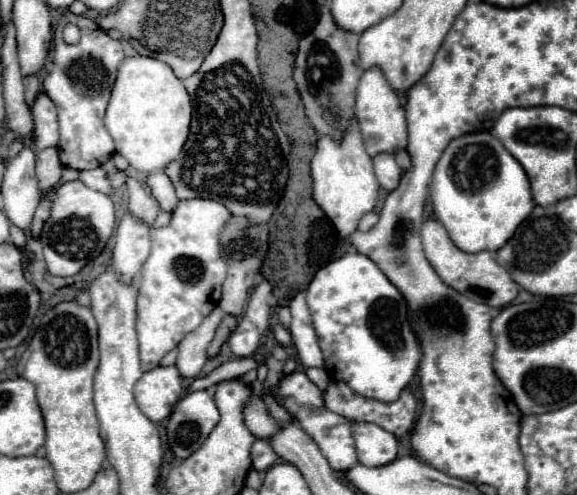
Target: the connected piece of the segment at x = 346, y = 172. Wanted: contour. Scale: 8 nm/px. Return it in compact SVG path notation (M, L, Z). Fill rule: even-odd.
M357 120L351 124L351 130L347 130L347 138L343 138L343 142L337 144L331 142L331 138L317 140L317 152L311 160L311 176L315 202L329 216L341 238L351 236L357 230L361 216L375 208L379 196L379 182L373 172L371 156L363 148Z

